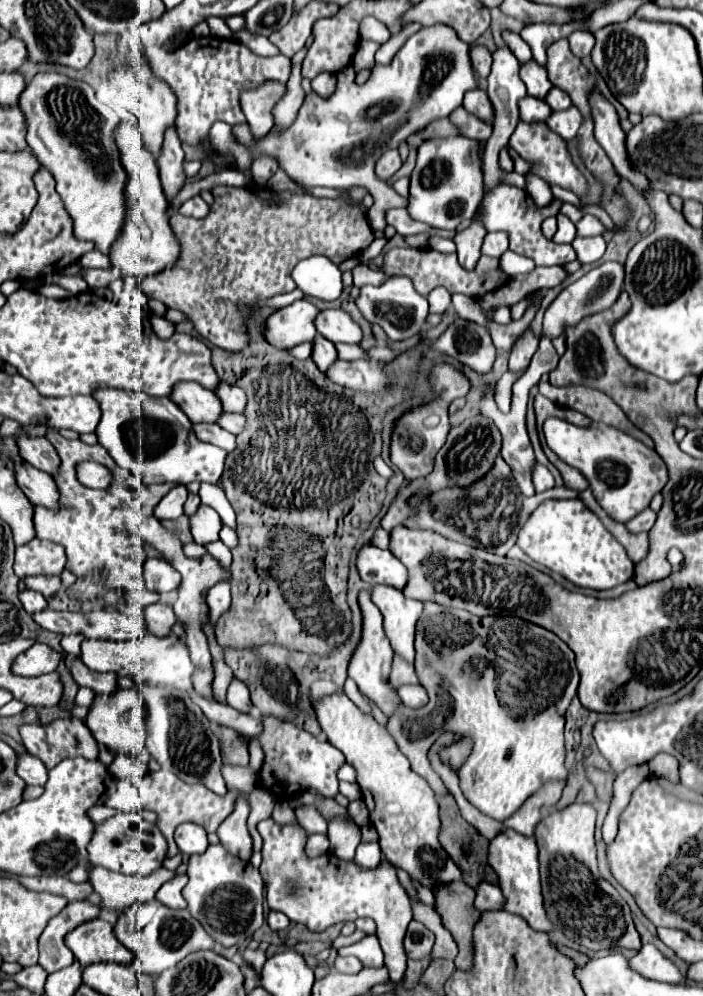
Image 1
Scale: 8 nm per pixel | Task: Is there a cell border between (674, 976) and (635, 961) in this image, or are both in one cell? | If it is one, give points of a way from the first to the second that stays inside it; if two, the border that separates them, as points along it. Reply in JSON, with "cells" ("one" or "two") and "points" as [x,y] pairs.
{"cells":"one","points":[[655,972]]}

